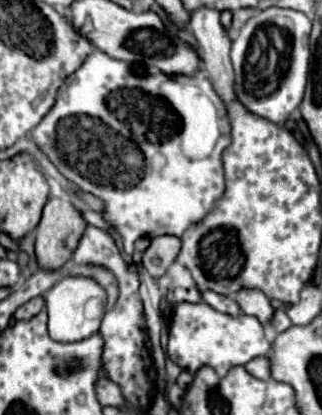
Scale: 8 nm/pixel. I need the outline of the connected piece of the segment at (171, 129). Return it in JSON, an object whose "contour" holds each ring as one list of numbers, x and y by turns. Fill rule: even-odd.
{"contour":[[93,51,83,65,63,81,55,105,31,131,35,145,65,179,103,201,105,209,101,215,109,227,121,235,127,255,133,253,133,243,139,237,181,237,189,225,213,209,213,203,217,203,221,191,225,191,221,155,231,145,229,117,211,81,197,79,197,85,193,85,193,77,205,75,135,75,127,63]]}

